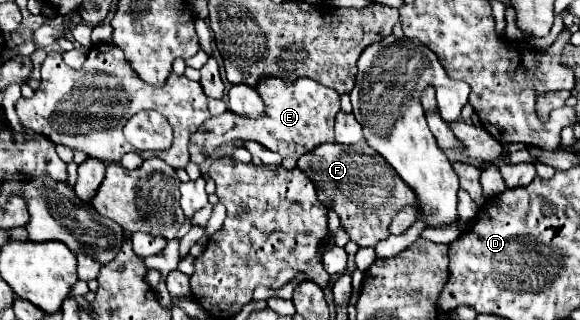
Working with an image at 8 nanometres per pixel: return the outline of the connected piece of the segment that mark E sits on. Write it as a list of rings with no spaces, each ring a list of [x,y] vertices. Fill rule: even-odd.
[[[262,77],[258,81],[258,95],[266,105],[262,117],[238,117],[236,113],[222,113],[210,117],[190,139],[190,159],[200,165],[212,151],[228,141],[258,141],[266,149],[278,153],[280,157],[300,159],[304,153],[312,151],[322,143],[334,141],[334,117],[340,109],[340,95],[334,89],[318,85],[318,81],[308,77],[298,77],[298,81],[288,83],[280,77]]]

